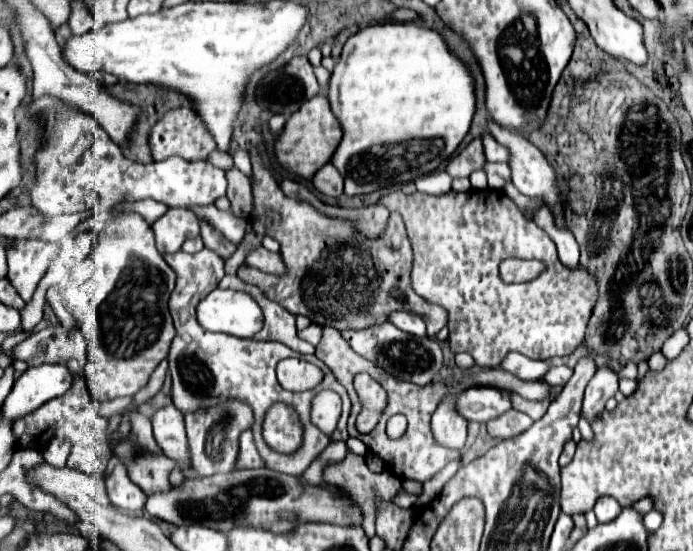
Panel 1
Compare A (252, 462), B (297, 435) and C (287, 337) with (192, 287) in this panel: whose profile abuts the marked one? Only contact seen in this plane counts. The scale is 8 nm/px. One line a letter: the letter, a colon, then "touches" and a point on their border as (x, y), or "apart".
A: touches (256, 447)
B: touches (300, 421)
C: touches (285, 345)

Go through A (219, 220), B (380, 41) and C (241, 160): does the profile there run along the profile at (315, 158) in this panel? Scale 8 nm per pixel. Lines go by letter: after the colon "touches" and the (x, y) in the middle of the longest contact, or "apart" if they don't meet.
A: apart
B: touches (339, 122)
C: apart

